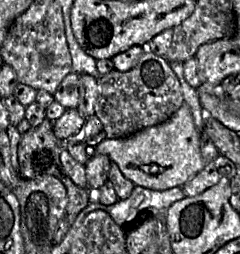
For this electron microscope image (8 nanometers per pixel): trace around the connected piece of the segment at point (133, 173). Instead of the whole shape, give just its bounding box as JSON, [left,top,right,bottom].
[96,104,206,191]

